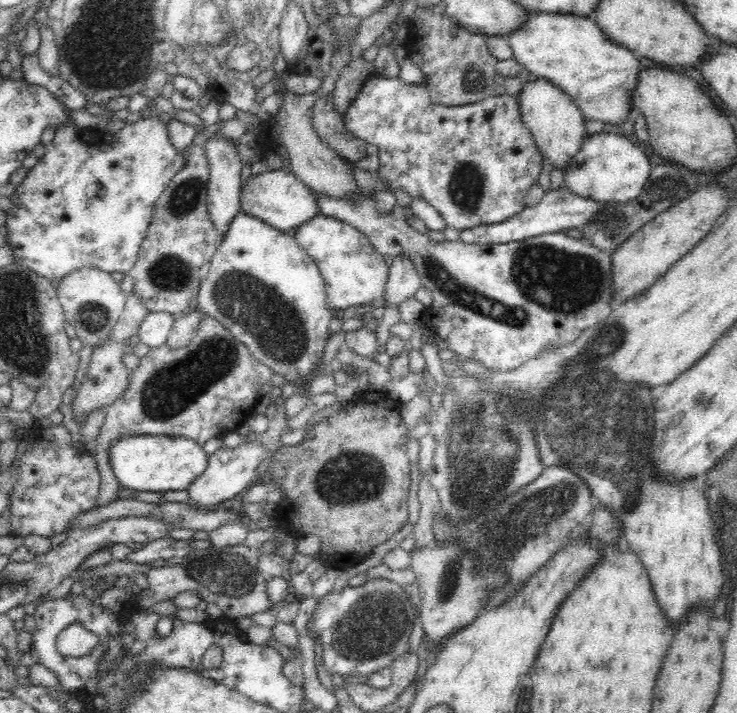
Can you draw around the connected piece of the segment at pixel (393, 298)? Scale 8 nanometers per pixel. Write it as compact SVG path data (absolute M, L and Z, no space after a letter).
M397 257L389 268L381 304L393 304L399 307L402 302L414 298L420 288L421 279L413 269L413 264L404 257Z

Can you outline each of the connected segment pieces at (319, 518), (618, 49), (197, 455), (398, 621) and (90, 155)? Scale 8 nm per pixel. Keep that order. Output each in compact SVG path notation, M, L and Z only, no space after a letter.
M366 390L354 397L350 402L344 405L329 416L323 417L305 434L303 440L293 446L281 445L278 452L272 454L272 458L268 460L266 468L269 473L269 480L277 485L282 491L282 500L278 502L277 512L273 514L277 519L277 524L283 530L287 530L295 539L299 537L314 534L319 540L319 556L326 557L329 553L338 553L342 562L354 562L365 557L367 553L374 550L376 546L380 546L384 542L388 542L399 530L406 526L408 511L407 499L409 497L410 488L410 460L406 453L409 437L407 436L407 427L401 417L401 402L391 399L384 391Z
M537 12L505 34L512 58L532 73L560 87L582 111L585 119L620 125L632 111L629 92L634 88L640 63L627 48L612 42L592 16Z
M120 435L107 448L109 465L121 486L134 491L164 492L183 490L206 468L208 454L191 438L168 435Z
M373 578L361 586L346 585L338 594L338 600L334 596L336 592L330 589L322 602L316 601L316 612L313 612L306 624L306 630L311 638L322 646L322 666L330 676L363 681L378 670L391 668L395 658L409 650L408 638L412 634L415 611L407 594L394 581Z
M159 116L142 118L136 122L128 123L115 133L104 133L104 135L100 135L98 142L94 142L94 146L90 142L92 142L92 134L82 133L81 137L76 136L76 124L72 119L63 125L57 126L52 142L45 146L44 155L38 159L33 168L27 171L27 176L22 184L16 187L16 192L11 196L12 207L6 213L5 227L8 229L6 244L12 250L14 261L30 272L53 283L65 278L70 272L73 272L72 270L82 268L94 268L110 274L113 272L129 273L129 270L137 261L138 252L141 248L140 244L146 238L146 231L154 214L155 202L185 163L182 153L179 153L172 146L165 121L160 119Z

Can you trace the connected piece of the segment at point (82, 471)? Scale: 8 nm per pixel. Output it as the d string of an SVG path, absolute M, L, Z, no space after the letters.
M38 435L34 450L26 452L18 464L18 482L14 486L10 509L11 534L15 536L44 536L60 534L76 514L97 505L101 474L92 459L71 446L52 446Z

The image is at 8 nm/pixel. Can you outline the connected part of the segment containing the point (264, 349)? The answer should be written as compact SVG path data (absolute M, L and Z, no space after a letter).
M243 212L237 213L230 222L213 255L209 274L200 284L195 308L226 327L248 348L255 360L275 373L284 374L288 381L300 380L320 364L333 319L326 300L324 280L314 260L298 247L292 235Z

